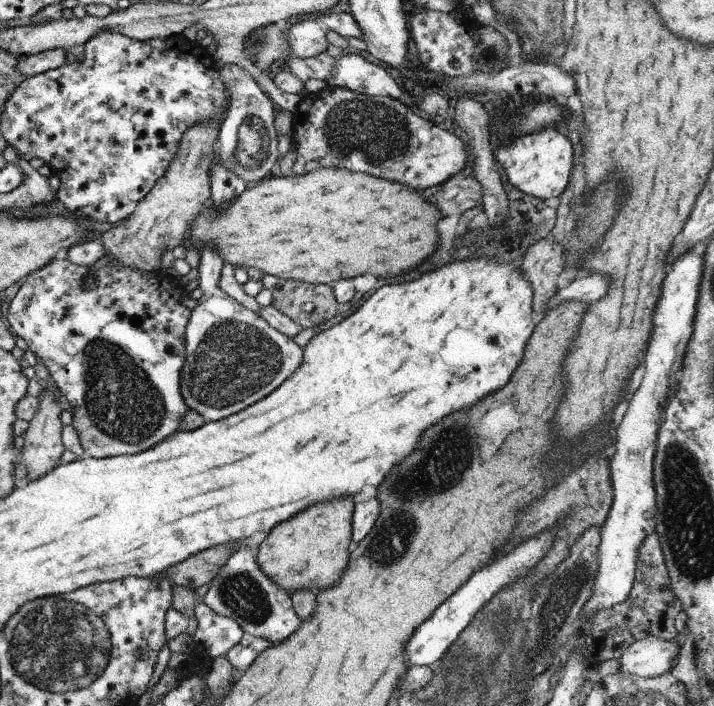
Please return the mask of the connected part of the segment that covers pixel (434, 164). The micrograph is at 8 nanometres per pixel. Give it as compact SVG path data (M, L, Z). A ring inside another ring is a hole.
M327 87L301 99L293 112L290 142L295 146L292 173L297 176L317 168L344 168L399 182L417 192L443 184L459 172L467 160L465 137L438 128L430 118L416 112L406 101L367 96L341 87Z

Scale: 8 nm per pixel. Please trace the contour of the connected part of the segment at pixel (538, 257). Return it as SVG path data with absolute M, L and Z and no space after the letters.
M551 237L539 240L535 244L531 244L529 248L525 251L522 257L522 262L520 264L521 276L529 282L531 286L531 310L535 319L543 316L545 311L545 306L547 302L555 296L557 276L563 270L563 260L561 259L561 254L564 252L564 247L561 243L553 242Z

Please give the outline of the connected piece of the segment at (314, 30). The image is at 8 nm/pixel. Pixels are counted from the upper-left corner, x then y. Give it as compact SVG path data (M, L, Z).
M313 17L299 19L299 22L287 23L287 44L289 44L288 58L311 58L321 54L327 48L325 30Z

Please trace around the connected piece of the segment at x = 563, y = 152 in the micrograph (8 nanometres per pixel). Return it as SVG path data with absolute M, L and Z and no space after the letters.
M545 126L539 132L524 134L512 138L511 144L505 142L495 149L496 162L503 168L511 186L522 193L534 196L539 200L559 196L567 186L573 150L566 136L559 134L556 127Z

